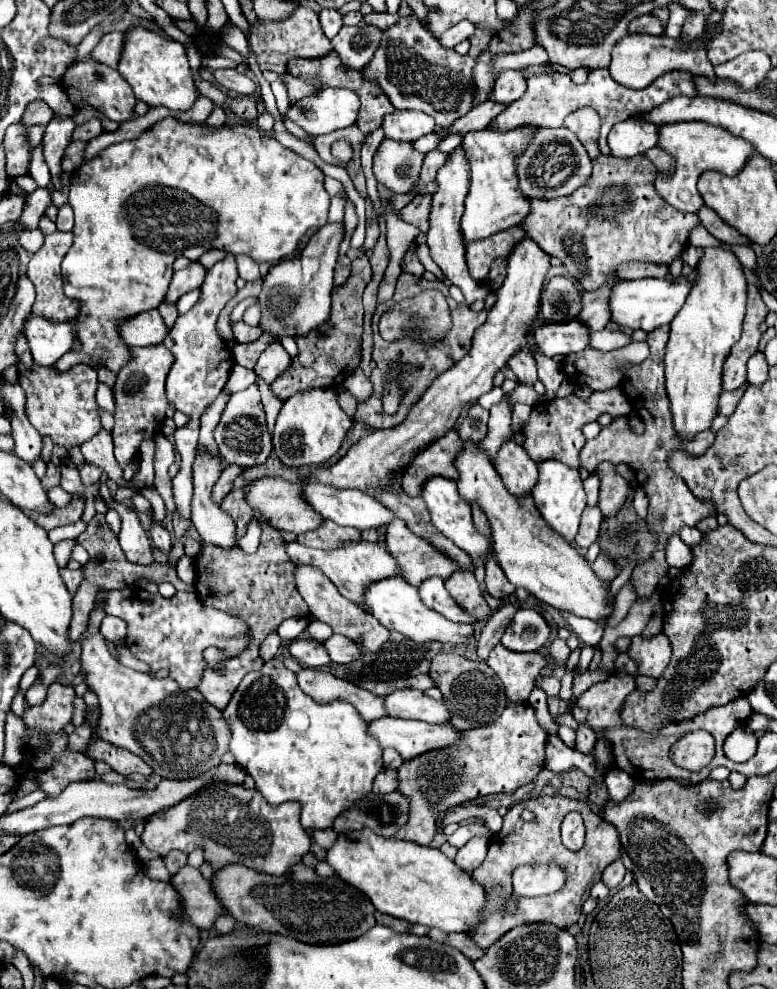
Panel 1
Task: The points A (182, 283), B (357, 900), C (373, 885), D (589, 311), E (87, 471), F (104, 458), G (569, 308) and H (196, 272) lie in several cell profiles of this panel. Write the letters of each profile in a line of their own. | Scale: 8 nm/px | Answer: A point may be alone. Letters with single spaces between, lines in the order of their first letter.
A H
B
C
D
E
F
G

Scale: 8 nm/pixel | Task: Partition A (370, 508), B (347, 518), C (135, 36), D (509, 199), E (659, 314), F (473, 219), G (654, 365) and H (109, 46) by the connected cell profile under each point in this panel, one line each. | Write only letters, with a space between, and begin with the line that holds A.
A B
C
D F
E
G
H

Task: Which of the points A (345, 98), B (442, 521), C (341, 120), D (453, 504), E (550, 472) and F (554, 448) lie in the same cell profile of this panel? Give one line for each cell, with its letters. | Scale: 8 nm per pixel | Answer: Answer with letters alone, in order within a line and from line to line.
A C
B D
E
F

